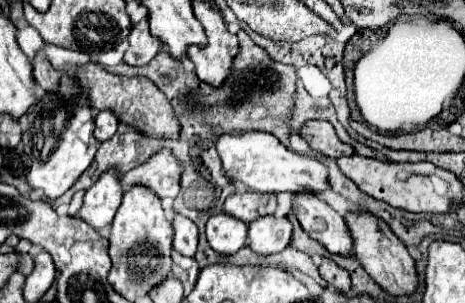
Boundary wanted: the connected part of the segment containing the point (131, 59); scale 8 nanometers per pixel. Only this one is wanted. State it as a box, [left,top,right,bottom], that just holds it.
[123,18,161,66]

